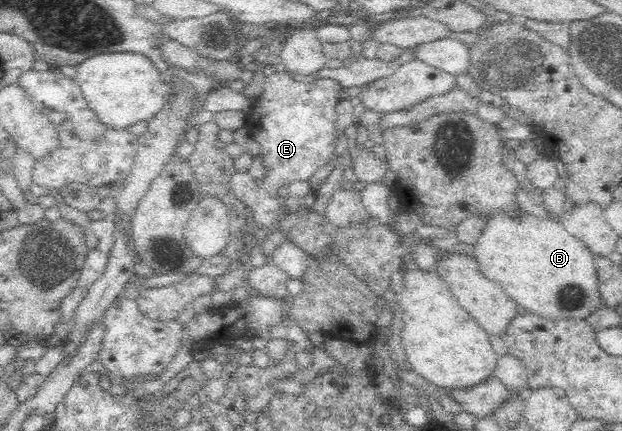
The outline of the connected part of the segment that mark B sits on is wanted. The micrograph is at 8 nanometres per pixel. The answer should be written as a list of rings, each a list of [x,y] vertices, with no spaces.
[[[523,210],[501,212],[489,217],[473,248],[473,258],[481,273],[498,282],[503,292],[519,304],[521,313],[535,312],[551,321],[563,317],[581,320],[595,309],[605,307],[599,292],[595,256],[583,241],[565,232],[557,220],[535,218]]]

